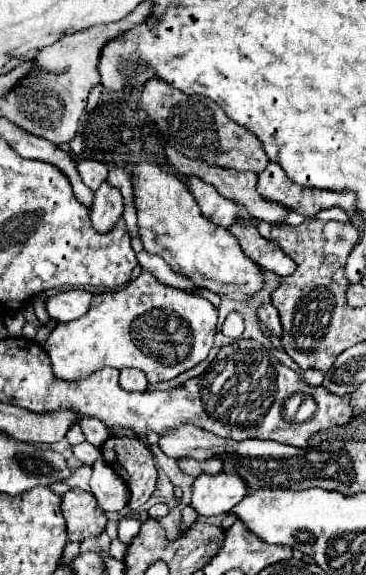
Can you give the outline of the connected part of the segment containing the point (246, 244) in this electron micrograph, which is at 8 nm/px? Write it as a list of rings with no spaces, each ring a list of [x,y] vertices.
[[[234,223],[228,231],[240,241],[244,253],[252,261],[260,263],[262,269],[270,269],[280,277],[292,275],[296,271],[296,263],[288,255],[284,255],[284,251],[280,251],[280,247],[274,241],[264,239],[254,225]]]

